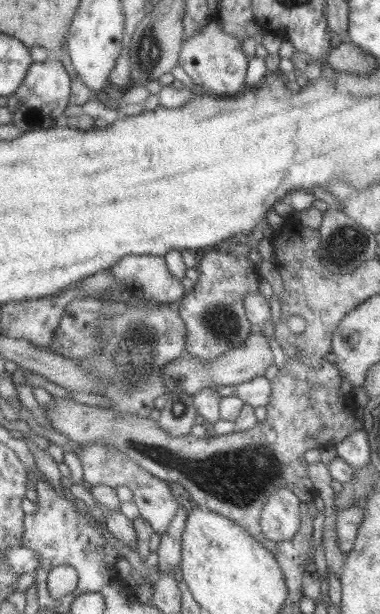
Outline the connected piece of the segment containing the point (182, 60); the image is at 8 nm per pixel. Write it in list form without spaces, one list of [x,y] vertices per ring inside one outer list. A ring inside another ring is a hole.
[[[212,20],[199,29],[192,37],[184,37],[178,58],[178,65],[196,85],[196,90],[208,96],[235,96],[241,94],[245,85],[245,71],[248,58],[242,51],[241,43],[231,35],[224,33]]]

